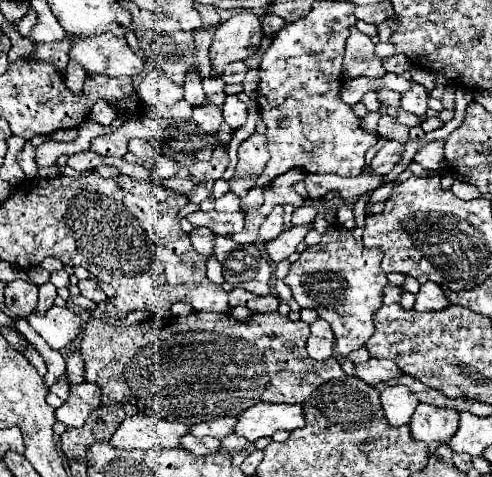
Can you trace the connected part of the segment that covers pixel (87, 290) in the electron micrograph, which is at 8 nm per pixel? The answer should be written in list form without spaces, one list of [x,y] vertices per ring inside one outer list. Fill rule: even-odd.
[[[80,280],[78,282],[78,288],[80,288],[80,294],[82,296],[86,296],[86,298],[90,298],[90,300],[94,300],[96,304],[98,302],[104,302],[108,296],[104,294],[104,290],[98,286],[98,282],[96,280]]]

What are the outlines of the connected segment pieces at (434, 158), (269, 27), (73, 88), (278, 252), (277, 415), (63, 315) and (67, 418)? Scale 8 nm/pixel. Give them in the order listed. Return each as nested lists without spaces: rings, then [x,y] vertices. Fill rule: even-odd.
[[[444,139],[436,140],[436,142],[430,142],[430,144],[423,146],[412,162],[419,163],[426,170],[441,171],[445,169]]]
[[[268,12],[262,16],[262,30],[264,30],[266,34],[278,32],[284,24],[286,24],[286,22],[284,22],[280,16],[274,16],[274,14],[268,14]]]
[[[68,64],[68,70],[66,70],[66,76],[64,76],[64,82],[68,86],[70,92],[74,92],[76,96],[82,96],[82,86],[84,86],[84,70],[80,70],[80,66],[76,64]]]
[[[312,224],[310,226],[294,226],[290,230],[282,232],[276,240],[270,240],[264,244],[264,256],[276,264],[286,260],[290,254],[296,252],[296,246],[304,240],[304,236],[310,228],[312,228]]]
[[[258,402],[238,416],[234,434],[256,442],[262,436],[272,436],[276,430],[296,430],[304,426],[302,406],[284,406]]]
[[[52,306],[44,314],[32,312],[30,316],[26,316],[26,320],[54,350],[68,346],[82,330],[78,314],[74,314],[70,308]]]
[[[84,382],[84,386],[70,388],[70,398],[56,410],[56,420],[66,426],[84,426],[92,410],[100,406],[100,388]]]

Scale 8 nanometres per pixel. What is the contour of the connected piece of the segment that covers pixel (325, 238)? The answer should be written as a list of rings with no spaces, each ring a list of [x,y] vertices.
[[[328,226],[326,232],[322,232],[322,242],[316,246],[308,246],[296,262],[292,262],[288,276],[284,278],[284,284],[292,290],[294,300],[300,304],[300,308],[312,308],[318,312],[322,320],[326,320],[332,326],[332,332],[336,336],[336,350],[342,356],[348,356],[352,350],[358,350],[366,344],[366,340],[374,332],[372,314],[376,308],[382,306],[382,288],[388,282],[386,272],[382,272],[380,262],[384,258],[384,252],[380,248],[366,248],[362,242],[358,242],[350,230],[344,226]]]

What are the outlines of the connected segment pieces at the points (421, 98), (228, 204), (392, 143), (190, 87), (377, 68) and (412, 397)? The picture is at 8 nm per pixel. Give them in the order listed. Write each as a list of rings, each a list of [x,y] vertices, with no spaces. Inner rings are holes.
[[[414,84],[408,92],[402,94],[400,98],[400,108],[404,108],[406,112],[410,114],[416,114],[416,116],[424,116],[428,106],[428,94],[426,94],[426,88],[420,86],[420,84]]]
[[[228,192],[220,200],[216,200],[216,210],[220,210],[220,212],[238,212],[240,210],[240,198],[232,192]]]
[[[386,140],[384,146],[380,148],[380,152],[374,156],[374,160],[368,164],[368,172],[374,174],[388,174],[400,160],[404,154],[404,144],[398,140]]]
[[[188,74],[186,82],[184,82],[184,98],[190,102],[190,106],[204,106],[206,104],[206,94],[202,90],[200,84],[200,76],[198,74]]]
[[[356,26],[350,28],[342,74],[346,78],[382,78],[386,74],[386,70],[382,68],[382,58],[374,52],[374,42],[366,34],[358,32]]]
[[[388,386],[380,394],[380,402],[384,408],[384,416],[390,426],[404,426],[410,422],[416,406],[420,404],[416,394],[412,394],[406,386]]]

